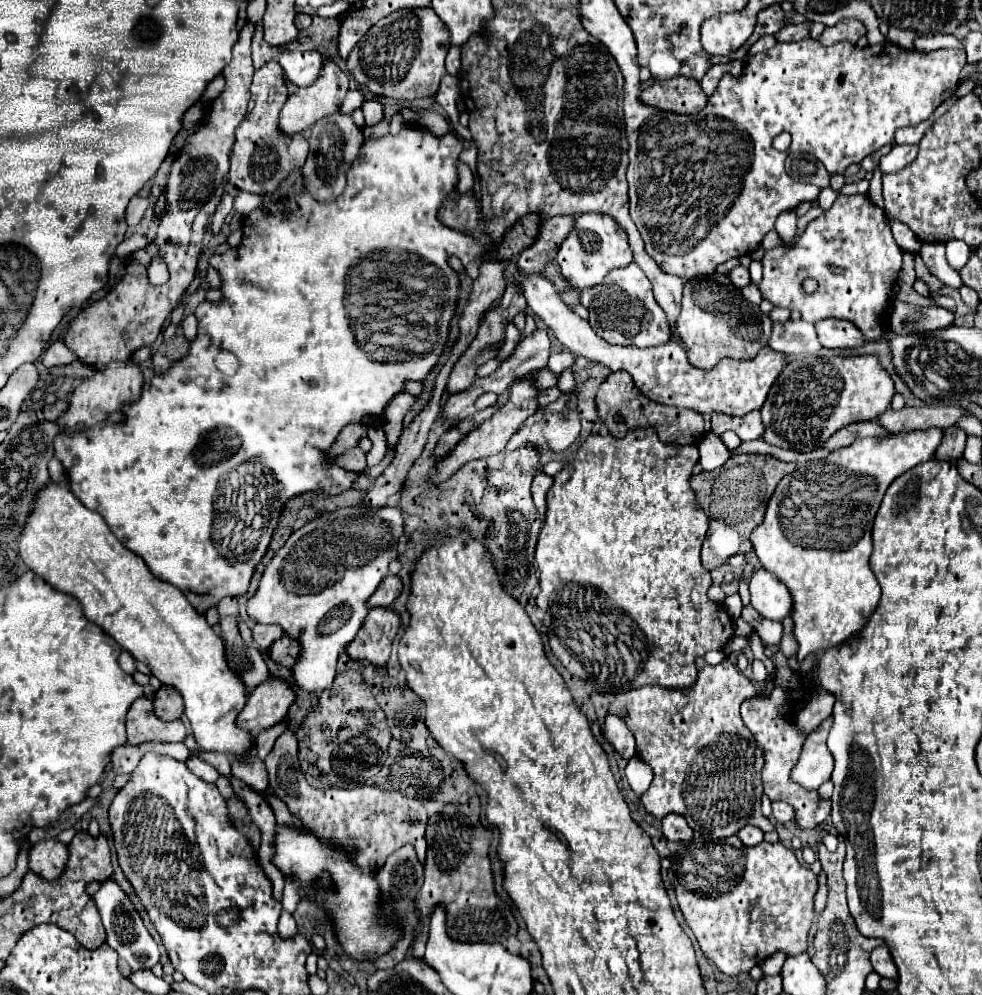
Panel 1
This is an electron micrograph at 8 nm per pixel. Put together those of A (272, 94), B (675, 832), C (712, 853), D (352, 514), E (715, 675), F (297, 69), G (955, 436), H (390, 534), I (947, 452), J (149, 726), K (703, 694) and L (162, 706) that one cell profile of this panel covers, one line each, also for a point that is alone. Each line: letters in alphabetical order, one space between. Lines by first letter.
A
B
C
D H
E K
F
G I
J
L

